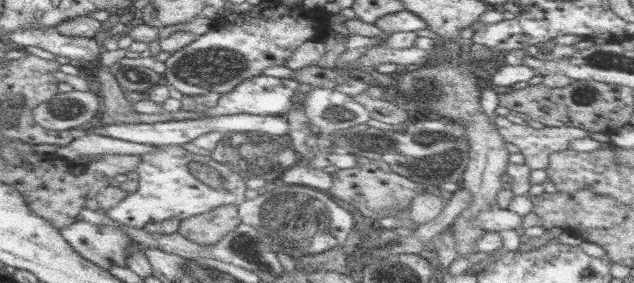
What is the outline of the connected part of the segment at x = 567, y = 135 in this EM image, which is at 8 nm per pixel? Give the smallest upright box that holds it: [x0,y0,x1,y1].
[495,116,586,169]

